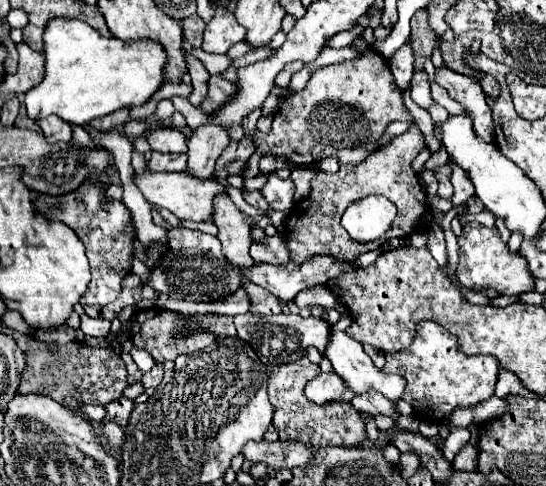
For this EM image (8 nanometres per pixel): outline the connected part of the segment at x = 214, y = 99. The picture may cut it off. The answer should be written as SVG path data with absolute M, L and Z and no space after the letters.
M210 76L208 82L208 98L202 102L202 110L208 114L214 114L216 110L220 110L220 106L224 106L224 102L228 102L228 98L232 98L236 94L238 86L234 82L224 80L222 76Z

